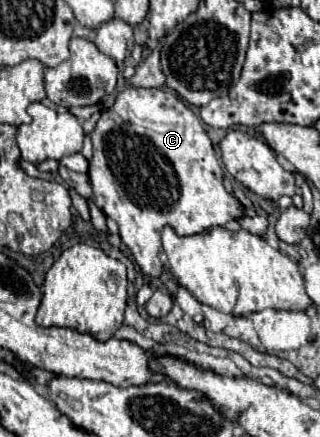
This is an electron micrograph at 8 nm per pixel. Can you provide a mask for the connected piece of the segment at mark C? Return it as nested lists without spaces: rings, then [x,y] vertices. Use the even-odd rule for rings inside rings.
[[[133,86],[125,88],[117,96],[115,104],[111,108],[103,110],[95,130],[91,132],[91,142],[93,142],[93,160],[89,164],[89,182],[93,186],[95,204],[103,210],[105,216],[109,216],[109,218],[113,218],[117,222],[119,236],[125,242],[125,246],[131,250],[131,256],[133,256],[133,260],[135,260],[135,264],[137,264],[137,268],[139,268],[139,272],[143,276],[159,278],[165,272],[165,266],[159,260],[159,240],[161,240],[161,230],[165,226],[171,226],[177,236],[191,236],[191,234],[201,234],[201,232],[205,232],[205,230],[209,230],[213,226],[225,226],[229,220],[237,220],[237,218],[241,218],[245,214],[241,202],[235,196],[229,196],[229,192],[223,186],[223,168],[221,168],[221,164],[219,164],[219,160],[217,160],[217,156],[213,152],[213,144],[211,144],[211,140],[209,140],[209,136],[207,136],[207,132],[205,132],[205,128],[201,124],[201,118],[173,90],[167,90],[167,88],[163,88],[163,90],[157,90],[157,88],[133,88]]]

